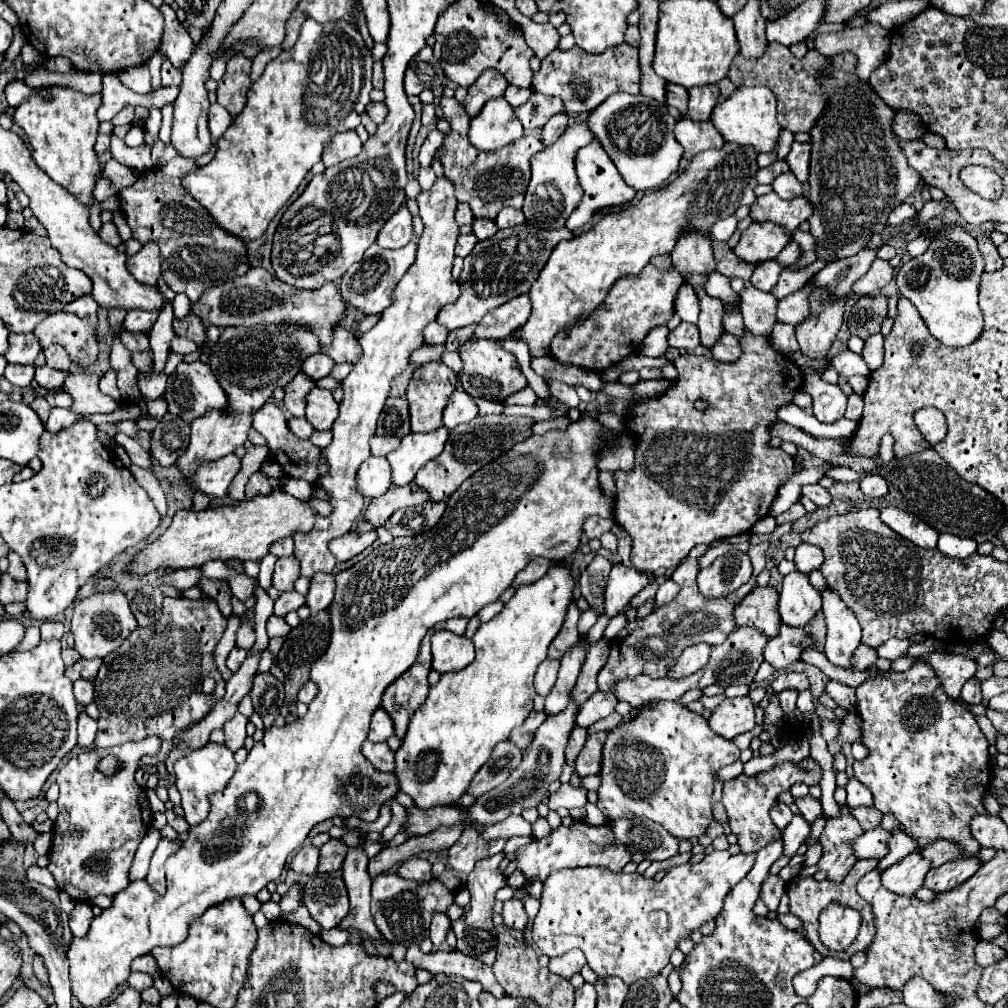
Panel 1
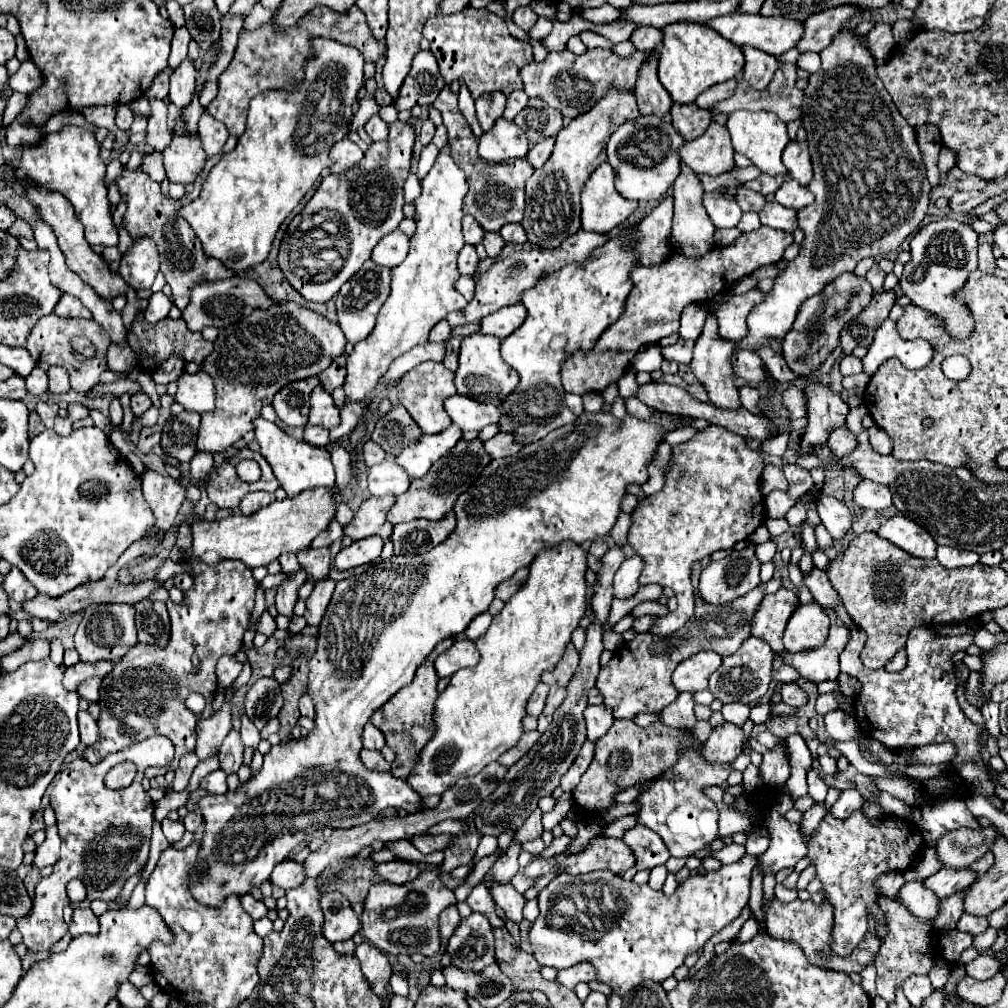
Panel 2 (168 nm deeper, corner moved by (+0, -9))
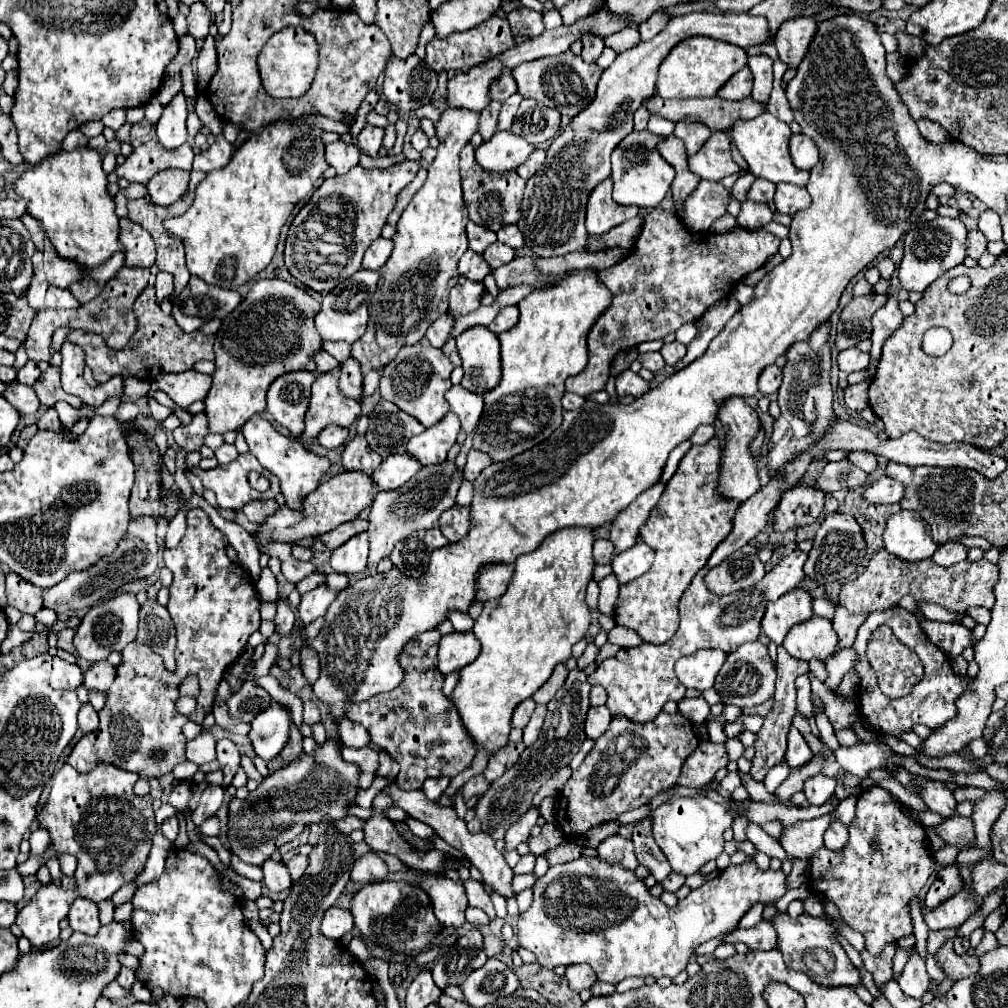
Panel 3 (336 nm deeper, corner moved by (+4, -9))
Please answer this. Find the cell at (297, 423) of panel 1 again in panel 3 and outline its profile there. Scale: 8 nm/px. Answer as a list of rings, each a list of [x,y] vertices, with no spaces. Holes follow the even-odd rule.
[[[330,425],[326,427],[320,437],[318,437],[318,443],[326,449],[336,449],[340,445],[344,445],[344,441],[348,439],[348,427],[338,427],[338,425]]]

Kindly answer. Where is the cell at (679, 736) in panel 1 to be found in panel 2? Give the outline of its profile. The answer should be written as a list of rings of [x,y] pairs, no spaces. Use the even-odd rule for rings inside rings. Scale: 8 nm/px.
[[[684,731],[684,739],[690,745],[680,751],[678,763],[648,785],[640,785],[642,791],[634,799],[638,805],[638,823],[658,833],[672,857],[690,857],[698,849],[704,849],[708,843],[718,839],[718,809],[714,801],[704,795],[704,787],[722,785],[732,773],[730,763],[712,763],[704,759],[702,741],[694,731]]]

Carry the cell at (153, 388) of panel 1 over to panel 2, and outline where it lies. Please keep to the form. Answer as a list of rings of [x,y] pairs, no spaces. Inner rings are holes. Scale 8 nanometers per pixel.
[[[134,393],[132,395],[132,411],[134,411],[134,415],[138,417],[138,415],[142,415],[144,411],[148,411],[152,407],[152,401],[150,401],[150,397],[146,395],[146,393]]]

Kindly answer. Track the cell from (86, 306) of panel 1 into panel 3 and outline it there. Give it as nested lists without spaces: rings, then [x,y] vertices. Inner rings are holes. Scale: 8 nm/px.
[[[50,285],[47,290],[46,307],[53,309],[78,309],[78,301],[70,293],[70,303],[68,303],[68,291]]]

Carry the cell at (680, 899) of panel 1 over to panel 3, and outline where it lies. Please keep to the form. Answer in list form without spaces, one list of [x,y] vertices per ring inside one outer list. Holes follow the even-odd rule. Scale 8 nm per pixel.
[[[580,857],[576,861],[550,867],[548,873],[536,881],[534,901],[528,911],[520,913],[518,919],[518,941],[520,947],[532,951],[538,957],[538,963],[542,967],[554,969],[558,965],[568,967],[572,963],[586,963],[596,971],[598,981],[606,981],[612,985],[618,985],[626,977],[658,979],[666,975],[674,979],[680,971],[686,969],[690,955],[700,943],[736,929],[738,921],[752,905],[772,905],[784,893],[786,875],[782,871],[762,871],[754,861],[748,861],[744,865],[726,867],[710,883],[690,891],[686,899],[680,899],[678,907],[670,909],[660,899],[652,897],[646,883],[638,879],[634,871],[622,865],[604,863],[600,861],[600,857]]]

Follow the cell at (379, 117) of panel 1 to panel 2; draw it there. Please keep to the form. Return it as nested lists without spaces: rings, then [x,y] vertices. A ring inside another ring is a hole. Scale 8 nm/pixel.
[[[372,115],[368,119],[368,123],[364,125],[364,129],[372,137],[372,141],[380,141],[380,139],[386,139],[388,137],[388,125],[378,115]]]

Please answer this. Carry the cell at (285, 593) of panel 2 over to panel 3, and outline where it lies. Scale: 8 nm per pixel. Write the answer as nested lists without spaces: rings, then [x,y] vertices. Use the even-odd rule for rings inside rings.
[[[278,601],[278,613],[276,613],[274,623],[276,623],[276,633],[280,637],[286,637],[286,635],[292,633],[296,617],[294,617],[294,613],[292,613],[292,609],[286,601]]]

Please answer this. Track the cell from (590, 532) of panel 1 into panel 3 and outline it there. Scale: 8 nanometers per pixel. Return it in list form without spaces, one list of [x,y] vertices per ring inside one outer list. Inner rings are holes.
[[[596,539],[594,543],[594,561],[600,565],[610,565],[614,559],[614,547],[612,541],[606,539]]]

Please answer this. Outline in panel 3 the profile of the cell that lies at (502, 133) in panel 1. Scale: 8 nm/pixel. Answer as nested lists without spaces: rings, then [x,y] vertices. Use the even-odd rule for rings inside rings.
[[[496,131],[494,137],[488,143],[482,143],[482,147],[476,151],[476,161],[492,173],[516,171],[532,151],[534,145],[522,137],[508,131]]]

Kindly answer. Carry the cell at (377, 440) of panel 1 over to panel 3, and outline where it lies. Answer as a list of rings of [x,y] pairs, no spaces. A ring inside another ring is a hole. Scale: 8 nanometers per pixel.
[[[352,437],[342,451],[342,467],[352,471],[352,469],[360,469],[360,471],[368,471],[368,475],[372,475],[372,471],[376,471],[376,467],[380,467],[382,457],[372,451],[366,443],[364,437]]]

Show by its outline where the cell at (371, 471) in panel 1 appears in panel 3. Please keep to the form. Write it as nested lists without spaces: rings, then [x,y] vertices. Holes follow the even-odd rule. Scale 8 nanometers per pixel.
[[[390,455],[382,461],[382,465],[374,471],[372,479],[378,485],[378,489],[398,489],[408,479],[412,479],[422,469],[422,463],[418,459],[412,459],[412,455]]]

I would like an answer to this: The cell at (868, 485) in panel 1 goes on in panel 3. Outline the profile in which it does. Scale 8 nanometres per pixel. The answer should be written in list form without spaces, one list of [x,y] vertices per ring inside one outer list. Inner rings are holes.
[[[882,477],[862,489],[862,497],[868,503],[898,503],[904,497],[904,485],[892,477]]]

